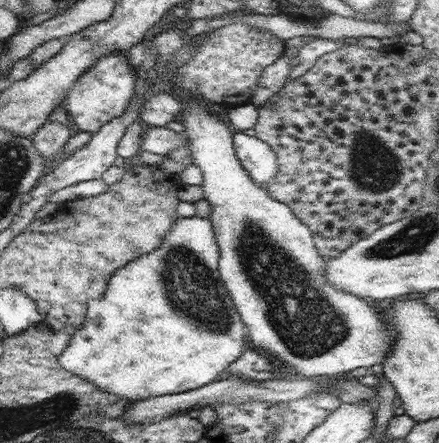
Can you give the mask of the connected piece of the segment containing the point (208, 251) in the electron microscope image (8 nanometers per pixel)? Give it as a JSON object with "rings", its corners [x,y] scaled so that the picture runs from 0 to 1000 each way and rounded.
{"rings":[[[478,492],[403,494],[394,503],[390,519],[367,544],[367,551],[349,569],[296,587],[287,600],[267,607],[257,623],[251,623],[239,664],[228,677],[216,679],[212,673],[200,677],[200,707],[194,722],[185,740],[173,743],[169,756],[162,758],[155,783],[134,801],[134,824],[144,833],[185,851],[185,856],[212,865],[221,878],[230,878],[239,887],[262,889],[271,901],[289,901],[289,905],[303,905],[303,910],[339,896],[394,892],[449,878],[499,856],[499,847],[517,837],[522,826],[549,804],[565,765],[560,736],[554,731],[535,684],[513,650],[510,637],[501,630],[497,587],[499,558],[492,549],[492,526],[487,515],[483,515]]]}

